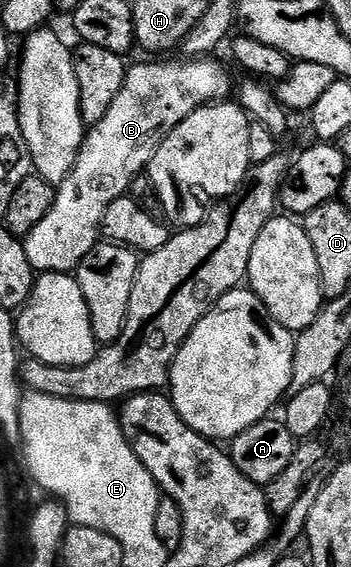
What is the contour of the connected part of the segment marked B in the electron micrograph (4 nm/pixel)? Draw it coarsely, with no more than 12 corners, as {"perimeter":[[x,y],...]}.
{"perimeter":[[217,59],[128,66],[23,238],[72,274],[187,115],[231,93]]}

